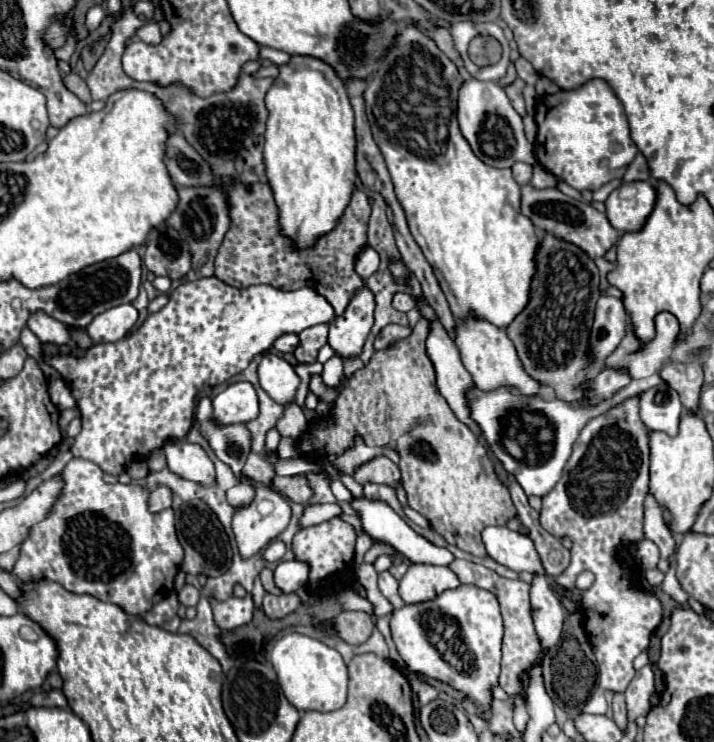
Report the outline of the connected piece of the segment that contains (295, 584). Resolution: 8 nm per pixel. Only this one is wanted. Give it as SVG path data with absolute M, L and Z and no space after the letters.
M283 560L275 568L275 584L283 594L291 594L309 582L309 564L301 560Z

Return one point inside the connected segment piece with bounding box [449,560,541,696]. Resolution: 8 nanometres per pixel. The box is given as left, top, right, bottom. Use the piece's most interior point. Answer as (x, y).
(520, 647)

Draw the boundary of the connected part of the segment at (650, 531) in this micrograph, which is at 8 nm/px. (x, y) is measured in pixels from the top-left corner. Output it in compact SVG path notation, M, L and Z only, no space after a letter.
M649 494L645 500L645 538L653 540L659 550L661 550L661 560L659 560L659 570L667 572L669 570L669 558L675 554L675 538L673 534L667 530L665 520L663 520L663 512L657 506L655 498Z

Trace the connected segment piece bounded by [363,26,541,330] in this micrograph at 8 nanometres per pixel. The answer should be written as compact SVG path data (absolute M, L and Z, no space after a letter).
M407 26L397 38L397 48L389 52L383 66L367 84L363 100L373 140L387 162L409 230L423 250L423 256L433 266L453 316L469 318L469 314L473 314L473 318L485 318L505 330L505 326L525 310L525 302L529 302L529 286L537 272L535 254L541 238L529 218L519 212L521 186L513 180L511 170L497 170L481 162L461 136L455 118L459 86L461 76L457 66L437 48L433 38Z

